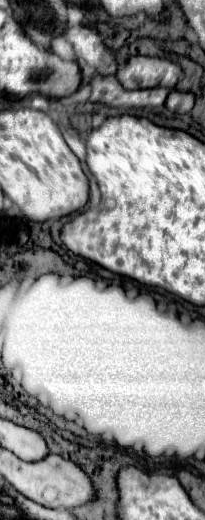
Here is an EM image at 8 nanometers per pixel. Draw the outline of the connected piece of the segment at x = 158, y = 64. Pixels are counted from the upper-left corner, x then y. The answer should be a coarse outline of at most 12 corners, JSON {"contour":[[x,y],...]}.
{"contour":[[133,56],[117,72],[127,90],[169,88],[181,80],[171,60]]}

